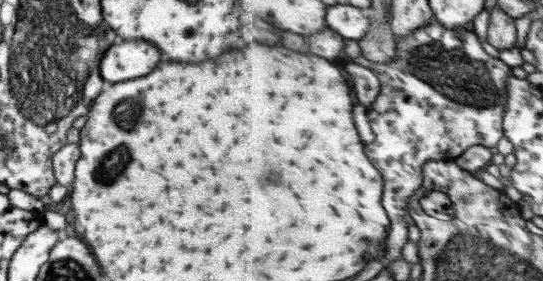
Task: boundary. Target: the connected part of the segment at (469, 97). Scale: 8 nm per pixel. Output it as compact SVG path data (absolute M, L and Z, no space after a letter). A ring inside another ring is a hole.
M435 16L424 27L401 39L398 42L397 56L390 61L387 64L375 63L374 73L379 77L382 89L368 109L369 122L376 139L367 146L367 156L375 160L375 166L386 180L383 204L392 220L389 252L384 257L384 265L402 258L401 251L409 240L409 222L405 216L410 214L410 198L424 183L424 166L430 160L456 160L475 145L493 148L505 135L504 115L506 102L510 98L506 78L511 75L512 70L495 52L484 46L475 30L444 27Z

